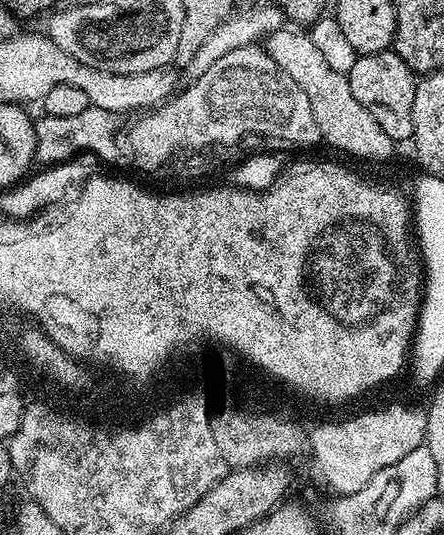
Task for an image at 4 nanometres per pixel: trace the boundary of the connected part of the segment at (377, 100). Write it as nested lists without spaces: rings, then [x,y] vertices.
[[[393,49],[381,53],[360,55],[359,60],[348,73],[349,89],[353,89],[353,97],[361,101],[361,105],[389,133],[389,137],[396,141],[411,139],[413,133],[413,97],[415,96],[416,72],[401,61],[401,57]]]

